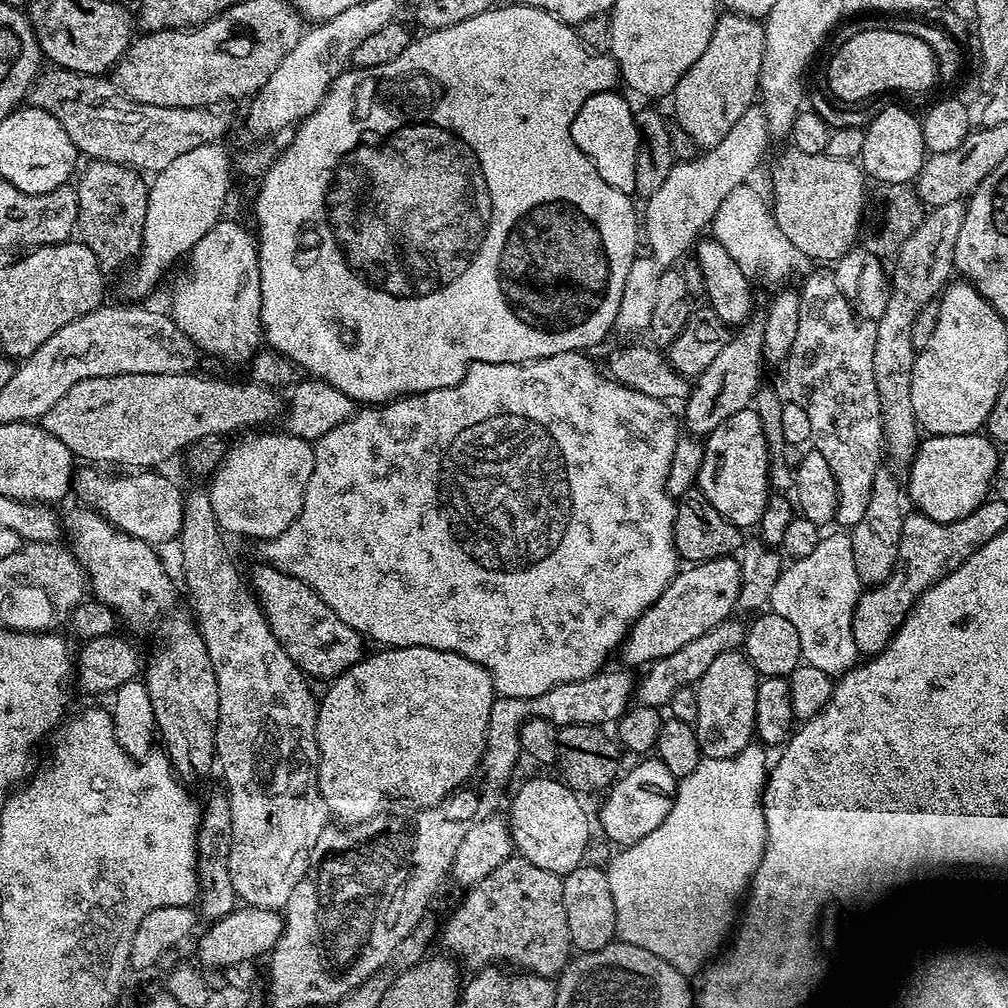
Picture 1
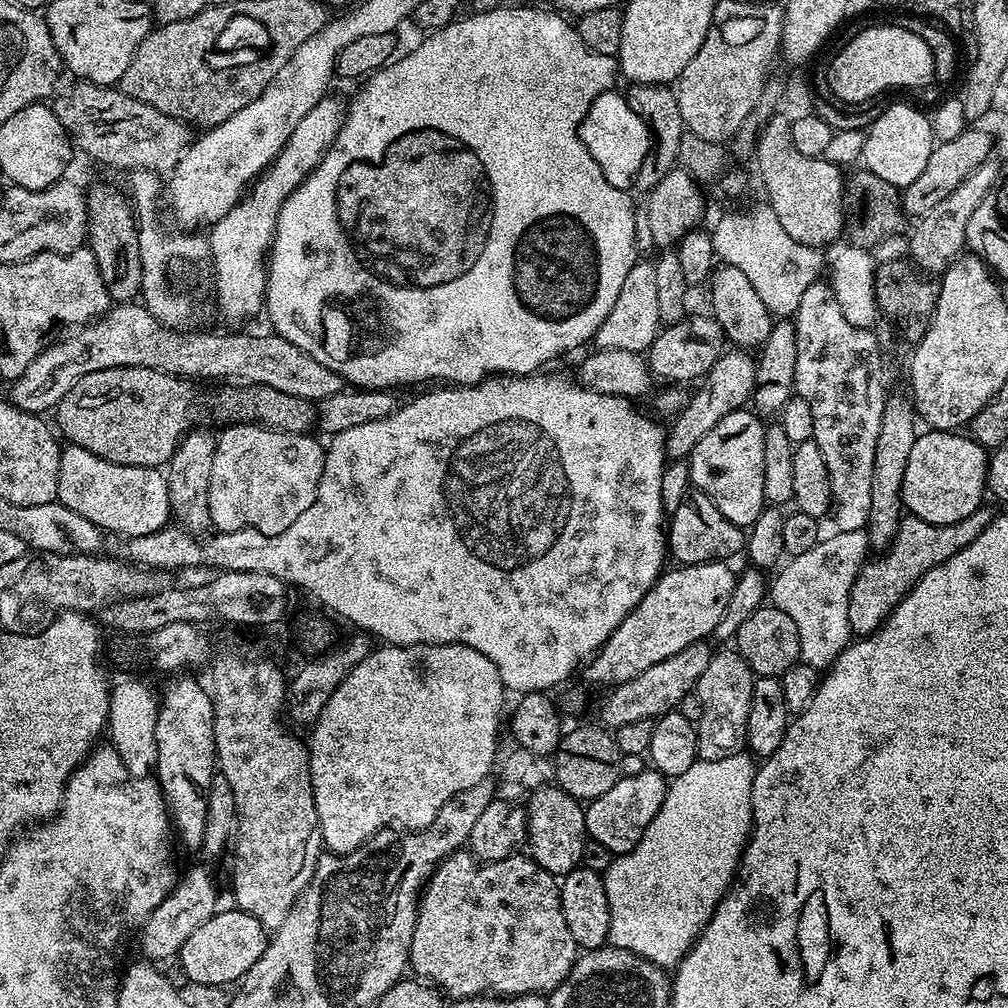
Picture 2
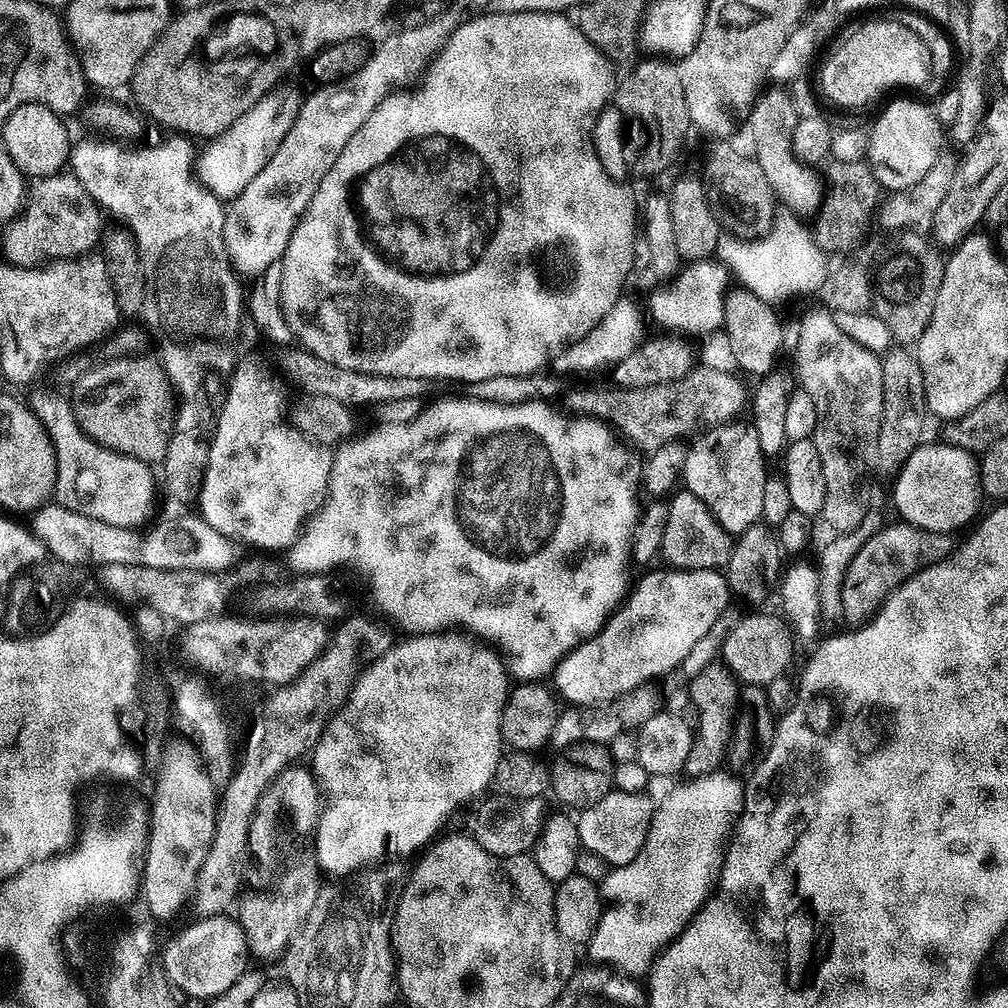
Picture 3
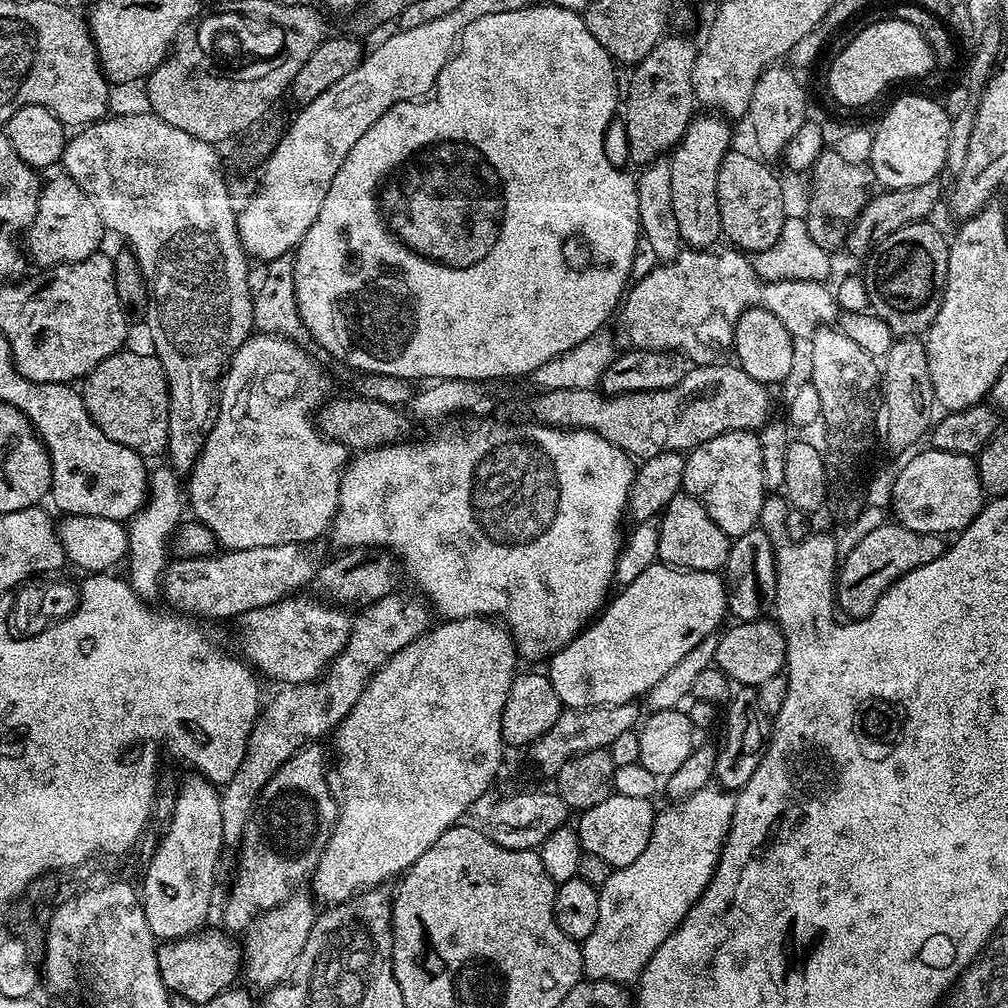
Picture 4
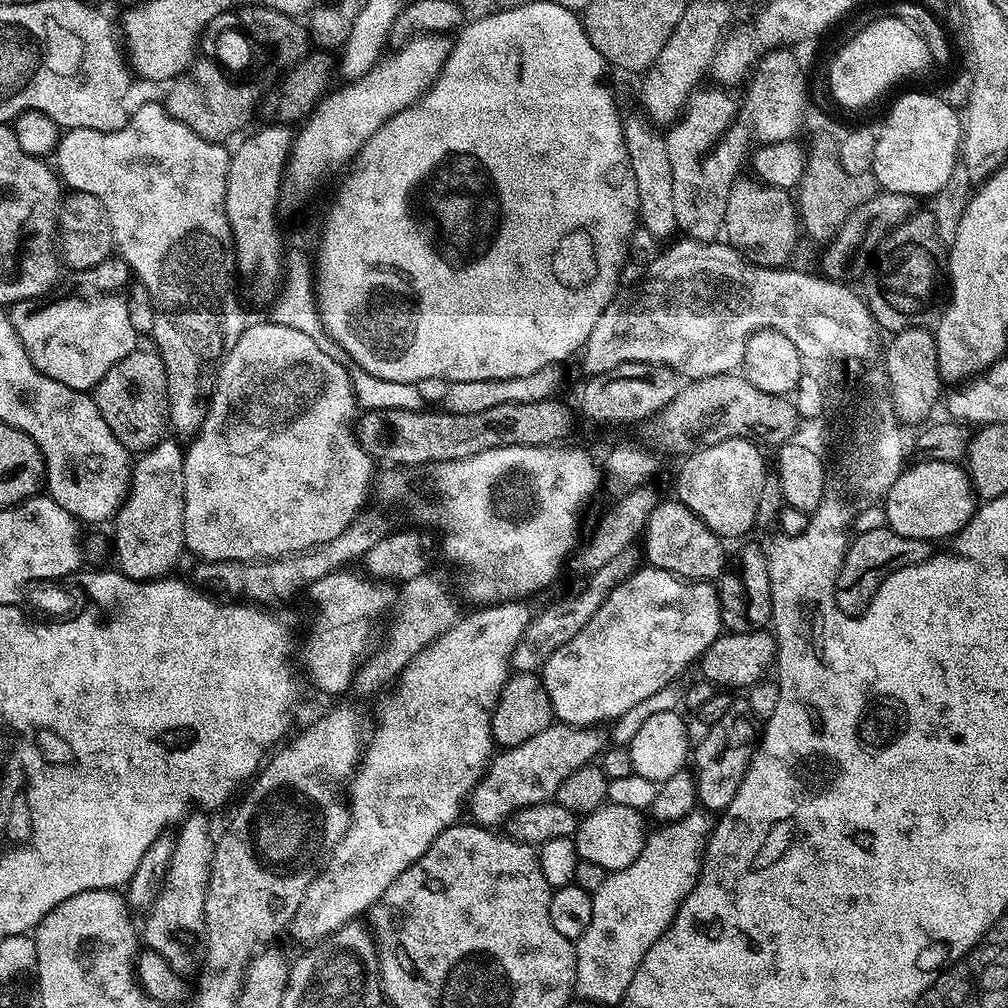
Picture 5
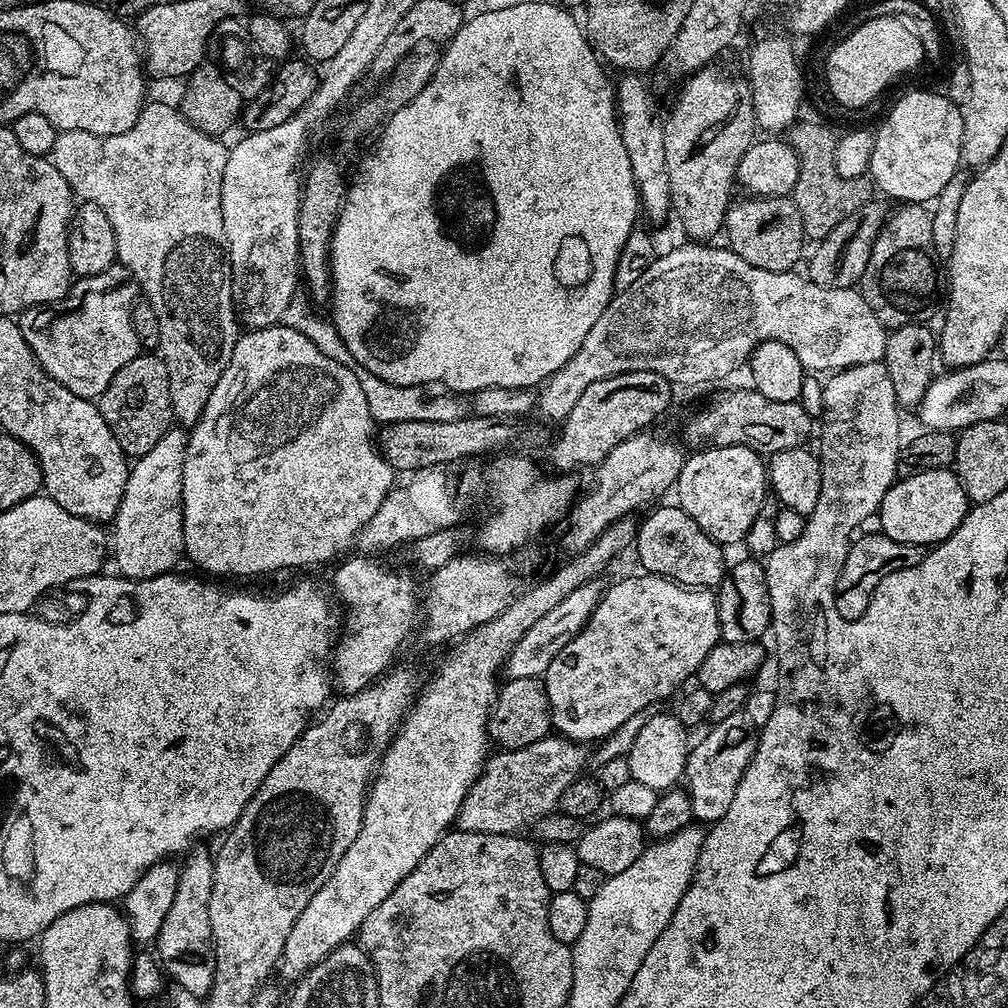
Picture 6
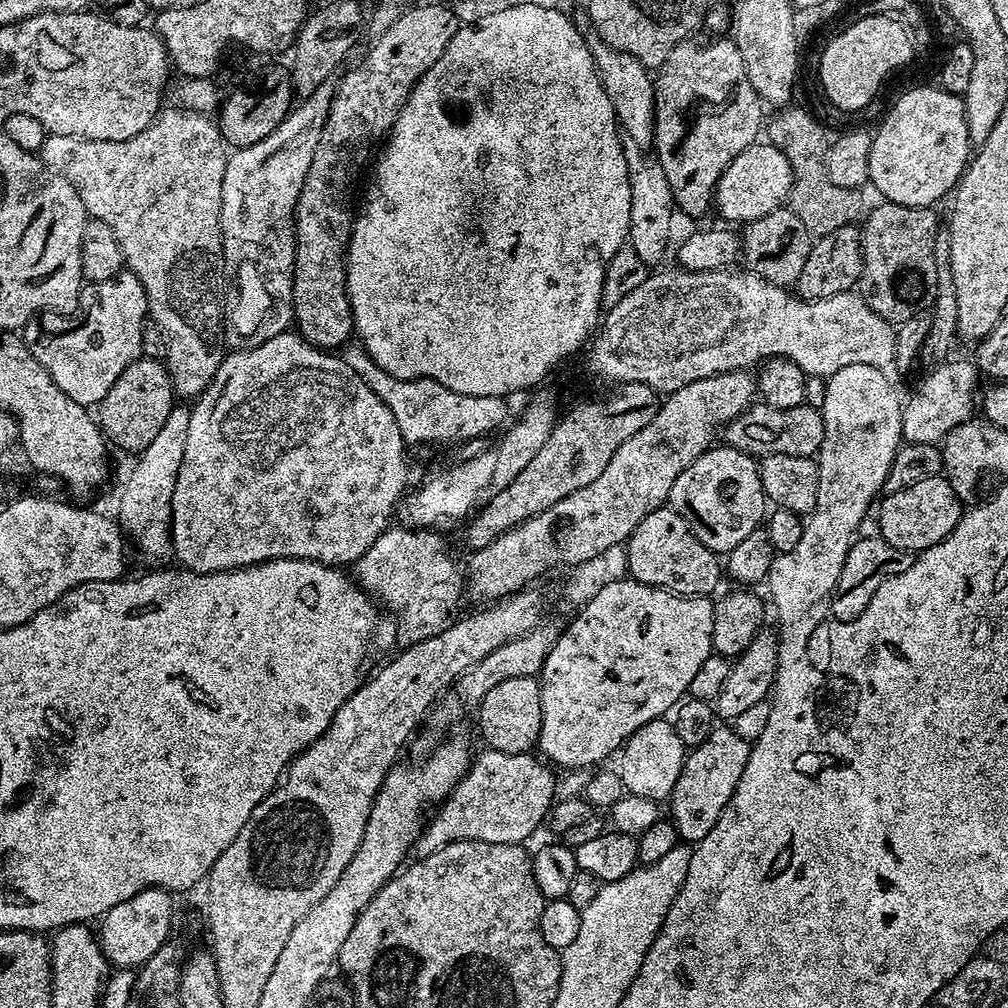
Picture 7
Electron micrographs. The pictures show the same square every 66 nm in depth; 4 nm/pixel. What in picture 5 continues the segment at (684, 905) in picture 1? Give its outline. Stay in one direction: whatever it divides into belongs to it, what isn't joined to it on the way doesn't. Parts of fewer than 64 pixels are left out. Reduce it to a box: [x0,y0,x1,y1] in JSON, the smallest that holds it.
[575,811,714,1005]

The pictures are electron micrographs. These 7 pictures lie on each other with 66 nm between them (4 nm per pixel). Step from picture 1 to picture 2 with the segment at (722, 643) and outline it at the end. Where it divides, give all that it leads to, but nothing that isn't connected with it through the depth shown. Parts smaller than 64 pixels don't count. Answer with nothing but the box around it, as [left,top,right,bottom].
[599,642,713,730]

